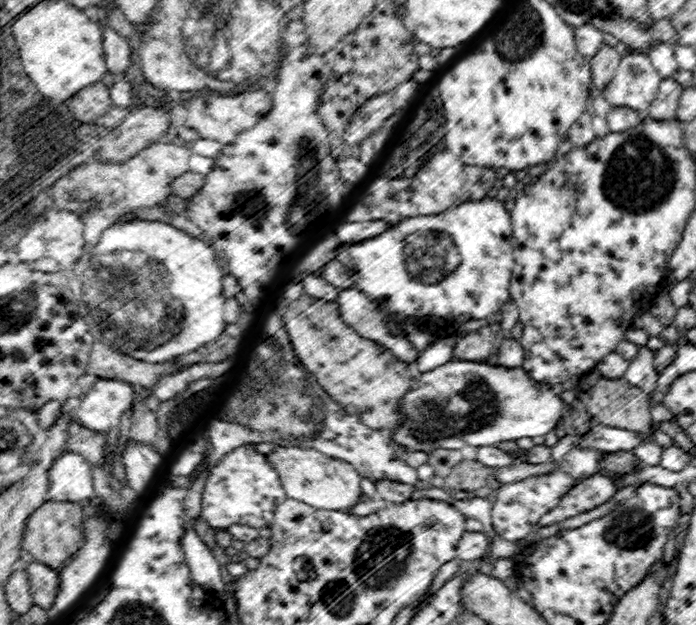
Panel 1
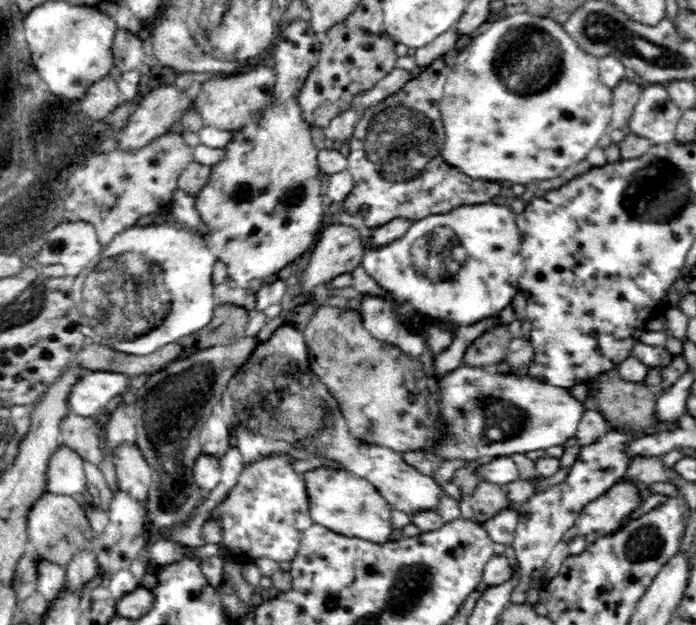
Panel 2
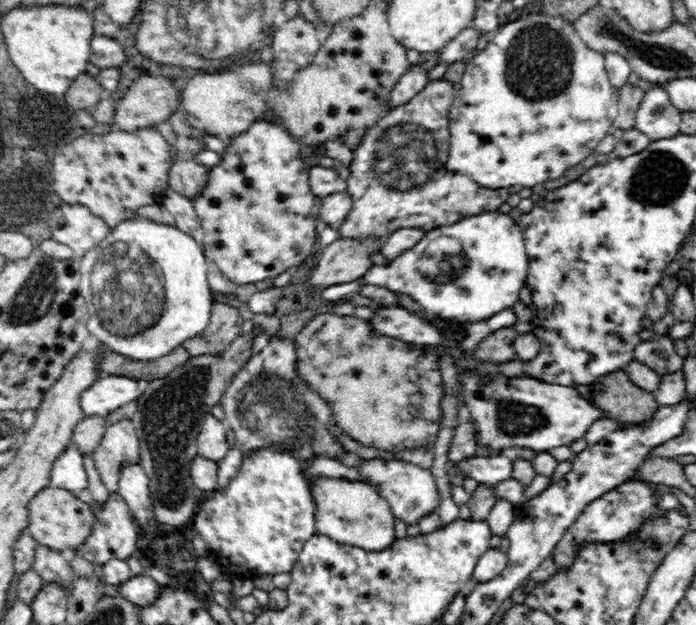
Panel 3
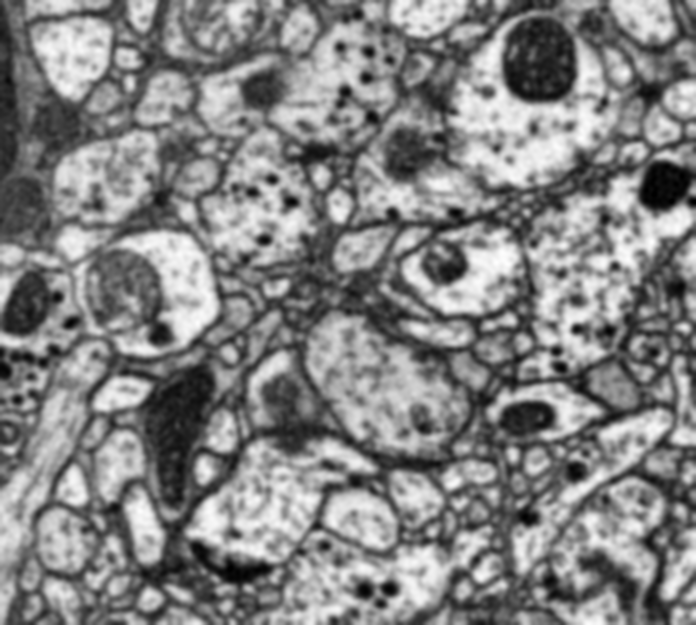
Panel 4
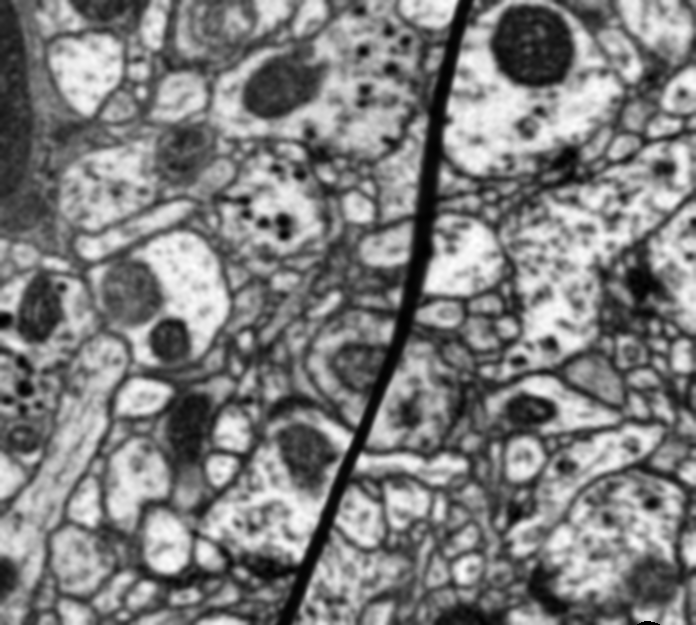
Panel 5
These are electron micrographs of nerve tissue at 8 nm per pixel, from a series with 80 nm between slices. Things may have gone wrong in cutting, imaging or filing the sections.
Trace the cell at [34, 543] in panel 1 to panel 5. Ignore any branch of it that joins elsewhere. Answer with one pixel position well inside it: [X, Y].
[83, 562]

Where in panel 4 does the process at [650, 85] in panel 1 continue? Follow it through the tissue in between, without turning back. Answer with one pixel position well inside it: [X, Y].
[659, 130]

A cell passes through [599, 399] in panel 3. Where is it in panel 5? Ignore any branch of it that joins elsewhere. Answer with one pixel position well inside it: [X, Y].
[596, 374]

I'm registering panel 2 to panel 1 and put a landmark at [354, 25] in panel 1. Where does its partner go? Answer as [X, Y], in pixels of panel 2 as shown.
[340, 17]

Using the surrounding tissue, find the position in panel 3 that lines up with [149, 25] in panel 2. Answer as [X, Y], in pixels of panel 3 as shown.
[124, 21]

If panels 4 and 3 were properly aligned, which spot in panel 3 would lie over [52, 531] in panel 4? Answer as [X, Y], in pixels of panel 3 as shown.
[53, 516]

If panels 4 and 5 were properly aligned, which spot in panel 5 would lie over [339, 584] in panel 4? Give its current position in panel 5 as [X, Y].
[327, 569]

